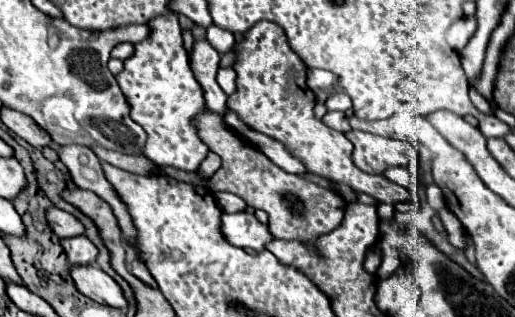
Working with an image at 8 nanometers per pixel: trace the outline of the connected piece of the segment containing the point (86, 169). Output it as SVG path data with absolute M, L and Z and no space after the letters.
M70 144L70 146L56 146L60 160L67 167L72 176L72 182L78 188L96 192L104 202L110 204L118 226L122 230L122 238L126 242L126 246L130 248L130 236L134 236L134 226L130 224L130 216L126 216L126 208L122 208L122 202L118 200L118 196L114 196L114 188L110 188L110 184L106 184L104 176L102 176L102 168L100 168L100 160L96 158L96 154L86 148L86 146L78 146L78 144Z

